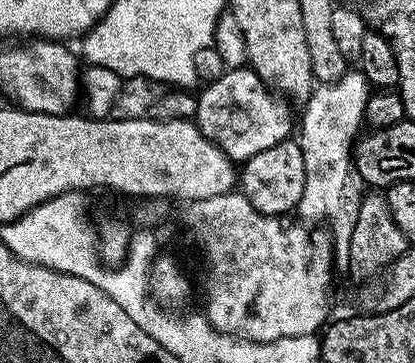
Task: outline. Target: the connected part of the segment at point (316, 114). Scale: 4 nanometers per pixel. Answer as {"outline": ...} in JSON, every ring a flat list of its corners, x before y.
{"outline":[[349,68,345,74,339,76,339,80,320,83,303,104,302,110,305,111,299,114,299,141,303,152,303,172,307,172,307,180,303,180,303,196,299,200,296,213,302,214,302,219,329,218,330,226,327,226,327,230,331,235,333,256,341,264,349,261,351,232,355,232,355,219,359,217,361,199,367,193,367,184,359,176,357,165,353,162,353,148,363,130,370,93,369,81,363,77,360,69]]}

